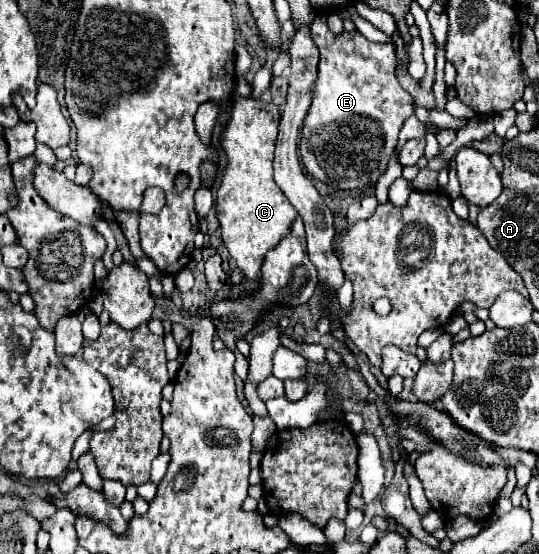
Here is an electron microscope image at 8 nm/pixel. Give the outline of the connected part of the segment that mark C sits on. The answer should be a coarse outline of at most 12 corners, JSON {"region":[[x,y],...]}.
{"region":[[234,97],[218,135],[224,245],[248,279],[298,215],[274,183],[280,111]]}

